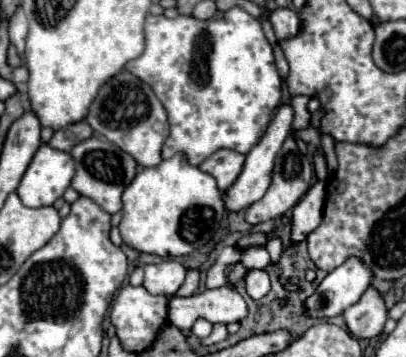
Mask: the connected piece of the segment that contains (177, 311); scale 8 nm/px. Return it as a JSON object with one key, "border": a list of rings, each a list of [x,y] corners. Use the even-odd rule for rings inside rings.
{"border":[[[233,286],[205,290],[189,298],[173,296],[169,300],[169,322],[181,330],[191,328],[199,316],[213,324],[241,322],[247,316],[247,304]]]}

